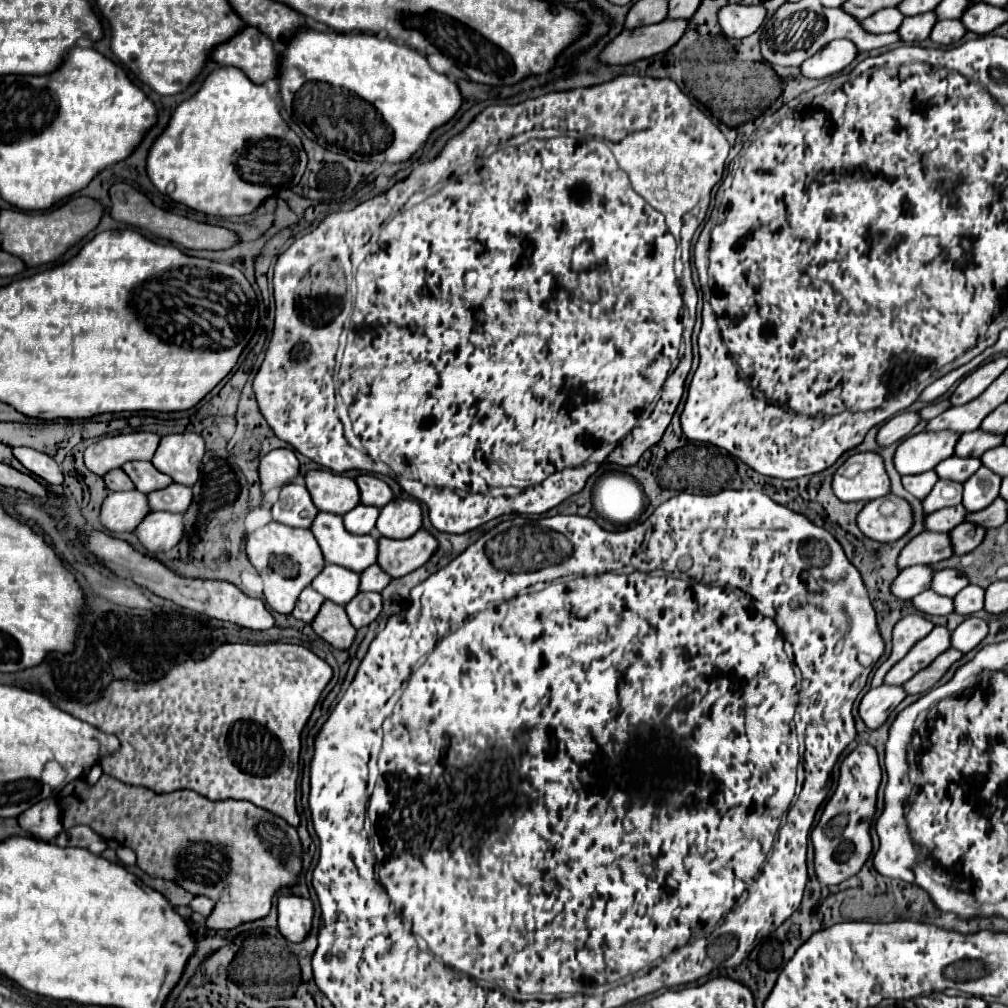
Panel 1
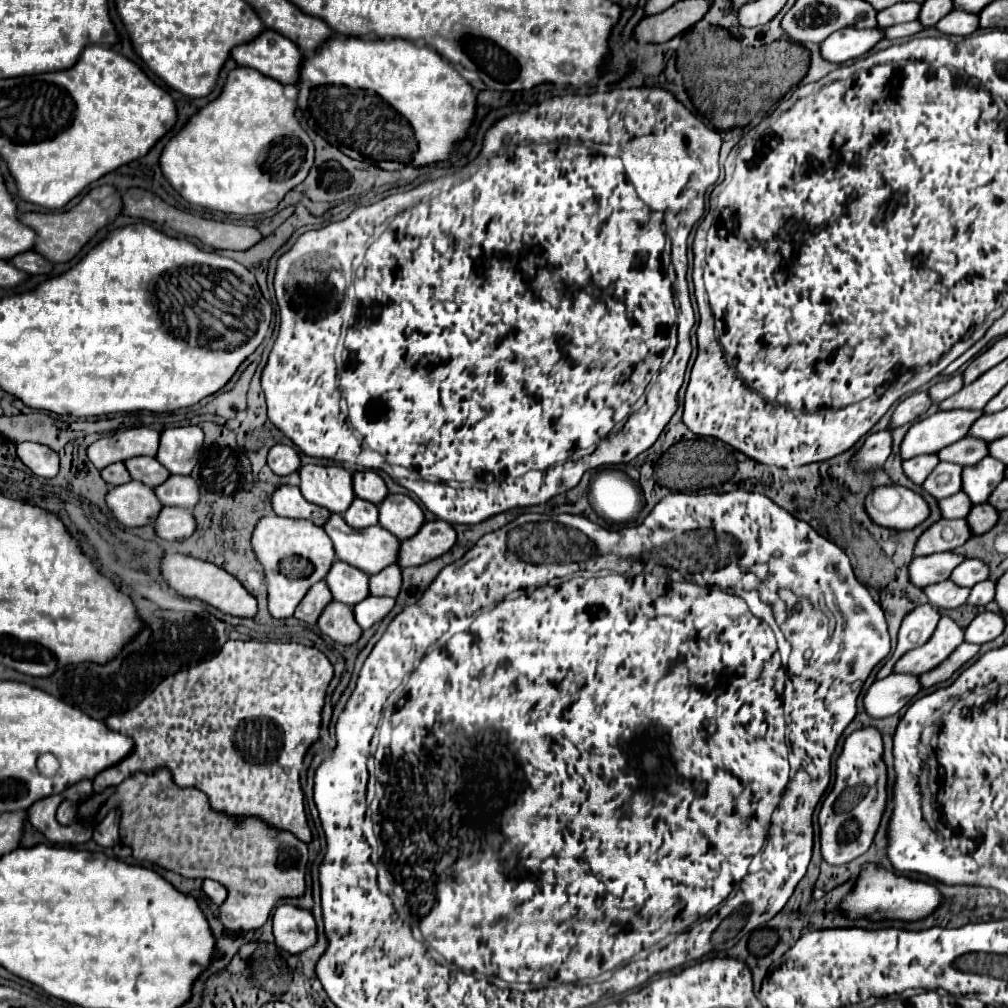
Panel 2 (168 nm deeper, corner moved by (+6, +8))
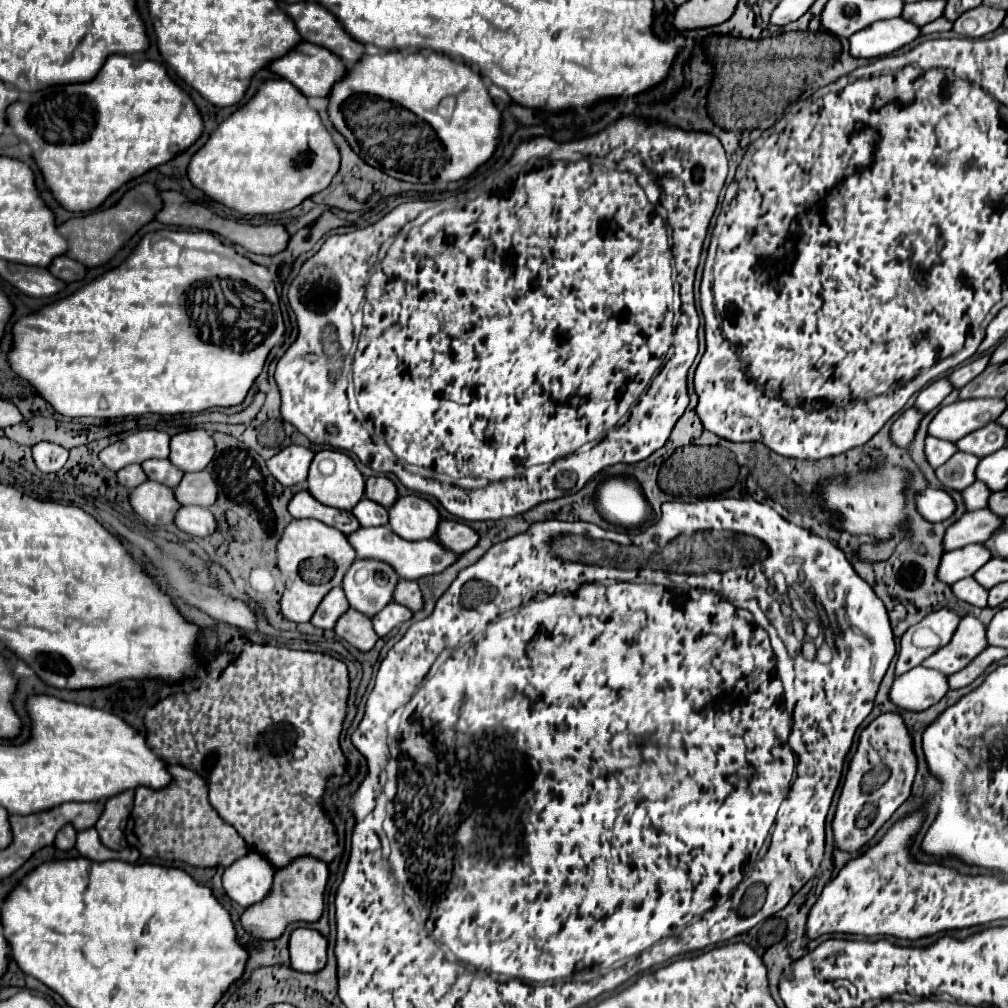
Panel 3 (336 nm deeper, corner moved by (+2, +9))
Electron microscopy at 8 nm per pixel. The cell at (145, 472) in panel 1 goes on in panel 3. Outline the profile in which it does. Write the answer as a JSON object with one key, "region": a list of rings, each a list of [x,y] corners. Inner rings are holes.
{"region":[[[145,460],[141,464],[141,468],[149,480],[155,480],[169,488],[175,488],[183,476],[183,472],[173,468],[173,464],[169,464],[169,460]]]}

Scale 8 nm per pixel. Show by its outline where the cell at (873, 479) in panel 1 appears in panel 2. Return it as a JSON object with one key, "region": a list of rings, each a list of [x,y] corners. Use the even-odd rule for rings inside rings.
{"region":[[[891,427],[873,433],[867,437],[867,441],[863,443],[863,447],[855,453],[853,457],[853,467],[855,469],[863,469],[869,471],[873,467],[881,467],[887,457],[891,455],[891,445],[893,445],[893,435],[891,435]]]}

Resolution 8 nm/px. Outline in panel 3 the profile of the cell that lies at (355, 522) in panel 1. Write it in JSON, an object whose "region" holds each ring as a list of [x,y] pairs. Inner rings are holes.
{"region":[[[361,498],[351,512],[353,512],[353,516],[359,520],[359,524],[363,528],[385,526],[387,524],[387,508],[383,508],[381,504],[375,504],[369,498]]]}

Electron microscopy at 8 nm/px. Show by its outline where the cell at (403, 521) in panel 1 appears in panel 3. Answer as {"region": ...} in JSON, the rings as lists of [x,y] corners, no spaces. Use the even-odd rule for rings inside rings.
{"region":[[[399,496],[389,508],[389,524],[405,540],[425,540],[435,536],[439,512],[419,496]]]}

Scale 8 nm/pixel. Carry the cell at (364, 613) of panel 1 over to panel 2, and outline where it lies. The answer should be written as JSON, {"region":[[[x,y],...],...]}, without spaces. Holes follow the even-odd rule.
{"region":[[[371,595],[371,597],[367,597],[365,601],[361,601],[353,607],[355,621],[359,623],[361,629],[369,629],[369,627],[381,623],[391,613],[393,607],[395,607],[395,599]]]}

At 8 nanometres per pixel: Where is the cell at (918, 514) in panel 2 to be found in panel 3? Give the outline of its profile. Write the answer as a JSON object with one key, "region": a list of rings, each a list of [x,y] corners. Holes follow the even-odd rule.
{"region":[[[931,486],[915,494],[915,506],[917,512],[929,522],[943,522],[955,510],[955,502],[951,500],[951,496],[945,490],[937,490]]]}

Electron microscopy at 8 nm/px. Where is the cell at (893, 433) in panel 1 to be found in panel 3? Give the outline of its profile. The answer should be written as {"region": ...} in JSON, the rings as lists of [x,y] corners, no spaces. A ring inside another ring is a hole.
{"region":[[[939,378],[939,380],[931,382],[927,388],[923,388],[923,390],[919,392],[913,408],[917,408],[919,412],[925,412],[925,414],[927,414],[927,412],[931,412],[933,408],[937,408],[951,390],[953,390],[953,388],[951,388],[949,380],[947,380],[947,378]]]}

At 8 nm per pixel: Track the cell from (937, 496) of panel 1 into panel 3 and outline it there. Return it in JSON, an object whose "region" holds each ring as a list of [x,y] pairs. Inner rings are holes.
{"region":[[[957,452],[943,466],[939,466],[935,470],[935,474],[937,474],[939,482],[945,488],[965,490],[969,484],[975,482],[975,468],[977,468],[977,464],[979,464],[977,456],[965,454],[965,452]]]}

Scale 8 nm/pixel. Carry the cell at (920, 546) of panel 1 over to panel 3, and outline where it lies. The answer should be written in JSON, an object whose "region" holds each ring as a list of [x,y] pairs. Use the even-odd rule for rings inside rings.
{"region":[[[989,508],[977,512],[965,512],[955,524],[951,524],[943,536],[943,550],[957,550],[967,544],[985,542],[999,526],[1003,518],[995,516]]]}

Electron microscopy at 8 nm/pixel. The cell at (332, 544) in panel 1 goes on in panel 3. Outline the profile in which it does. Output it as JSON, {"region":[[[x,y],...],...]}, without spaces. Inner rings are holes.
{"region":[[[389,526],[359,528],[359,530],[351,532],[351,534],[347,534],[347,540],[355,548],[357,558],[381,560],[381,562],[389,564],[405,580],[417,580],[421,576],[443,572],[449,564],[453,564],[453,560],[457,560],[457,554],[445,552],[435,538],[419,540],[419,542],[409,542],[409,540],[403,540],[401,536],[397,536],[393,530],[389,530]]]}

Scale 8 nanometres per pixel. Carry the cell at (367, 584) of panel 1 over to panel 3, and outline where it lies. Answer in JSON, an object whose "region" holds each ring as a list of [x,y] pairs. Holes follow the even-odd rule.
{"region":[[[399,580],[393,592],[393,600],[407,606],[409,610],[421,610],[423,600],[421,600],[421,590],[415,580]]]}

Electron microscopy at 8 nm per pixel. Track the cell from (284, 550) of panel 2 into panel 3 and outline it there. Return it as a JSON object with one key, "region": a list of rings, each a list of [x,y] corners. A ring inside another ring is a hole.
{"region":[[[291,520],[279,542],[277,542],[277,562],[279,562],[279,570],[285,576],[285,592],[281,596],[281,614],[291,620],[291,622],[309,622],[317,604],[321,602],[321,596],[325,596],[325,592],[329,592],[329,588],[333,586],[341,586],[341,580],[349,568],[349,564],[353,564],[353,560],[357,558],[353,552],[353,546],[345,540],[345,534],[321,524],[319,520]],[[319,558],[325,558],[329,562],[333,562],[333,574],[325,574],[327,570],[315,570],[313,560],[317,562]]]}

